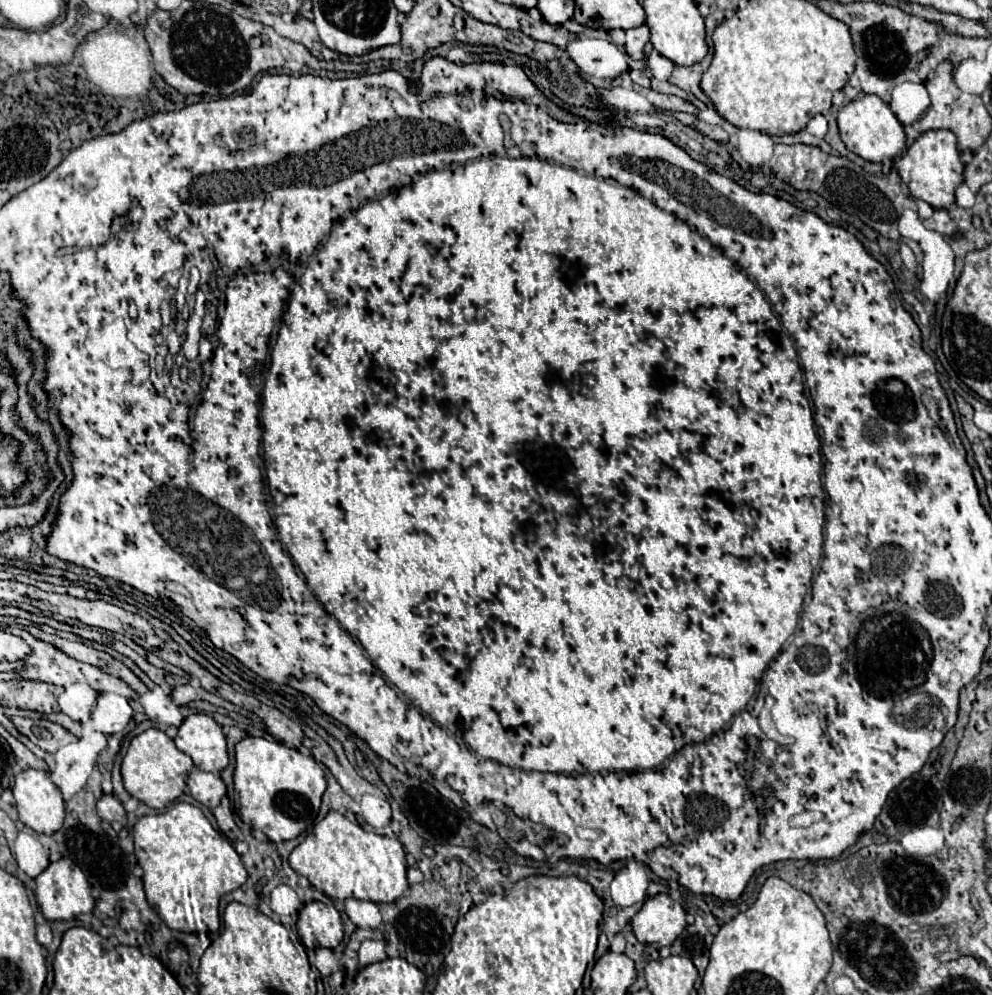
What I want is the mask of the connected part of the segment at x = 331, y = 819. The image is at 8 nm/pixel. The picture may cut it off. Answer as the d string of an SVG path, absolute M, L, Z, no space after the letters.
M330 811L306 839L294 847L288 857L290 867L304 875L318 891L334 899L362 899L374 903L392 903L406 889L406 853L398 839L382 837L376 833L364 831L358 823L348 821L342 813Z

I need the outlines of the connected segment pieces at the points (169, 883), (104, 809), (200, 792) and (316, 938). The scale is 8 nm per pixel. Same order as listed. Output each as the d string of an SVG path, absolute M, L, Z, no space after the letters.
M176 803L166 813L160 815L146 815L140 817L134 825L134 849L138 865L142 867L144 875L144 891L146 901L156 909L156 913L164 919L164 923L182 933L208 933L216 935L220 929L220 913L218 913L218 901L224 893L230 893L246 883L246 869L242 865L240 855L234 851L230 841L218 833L204 813L190 803Z
M102 795L96 803L96 813L102 821L118 821L120 825L126 825L126 811L114 795Z
M192 769L186 779L186 785L190 789L190 795L198 803L202 803L210 809L218 807L220 799L226 795L226 785L218 773L206 773L200 769Z
M310 901L298 913L298 933L308 950L334 949L344 937L342 917L332 905Z

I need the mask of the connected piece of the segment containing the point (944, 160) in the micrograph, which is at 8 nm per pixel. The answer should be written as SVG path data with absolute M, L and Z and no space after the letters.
M938 129L922 133L898 161L898 175L910 195L934 209L948 209L954 203L954 189L964 181L964 165L952 131Z

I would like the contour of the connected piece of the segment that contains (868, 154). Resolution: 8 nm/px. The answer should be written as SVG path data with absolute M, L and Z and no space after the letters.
M864 95L858 101L850 101L848 105L844 105L844 109L838 113L838 129L844 145L858 157L872 163L894 159L906 147L904 127L892 113L890 105L884 103L878 95Z

